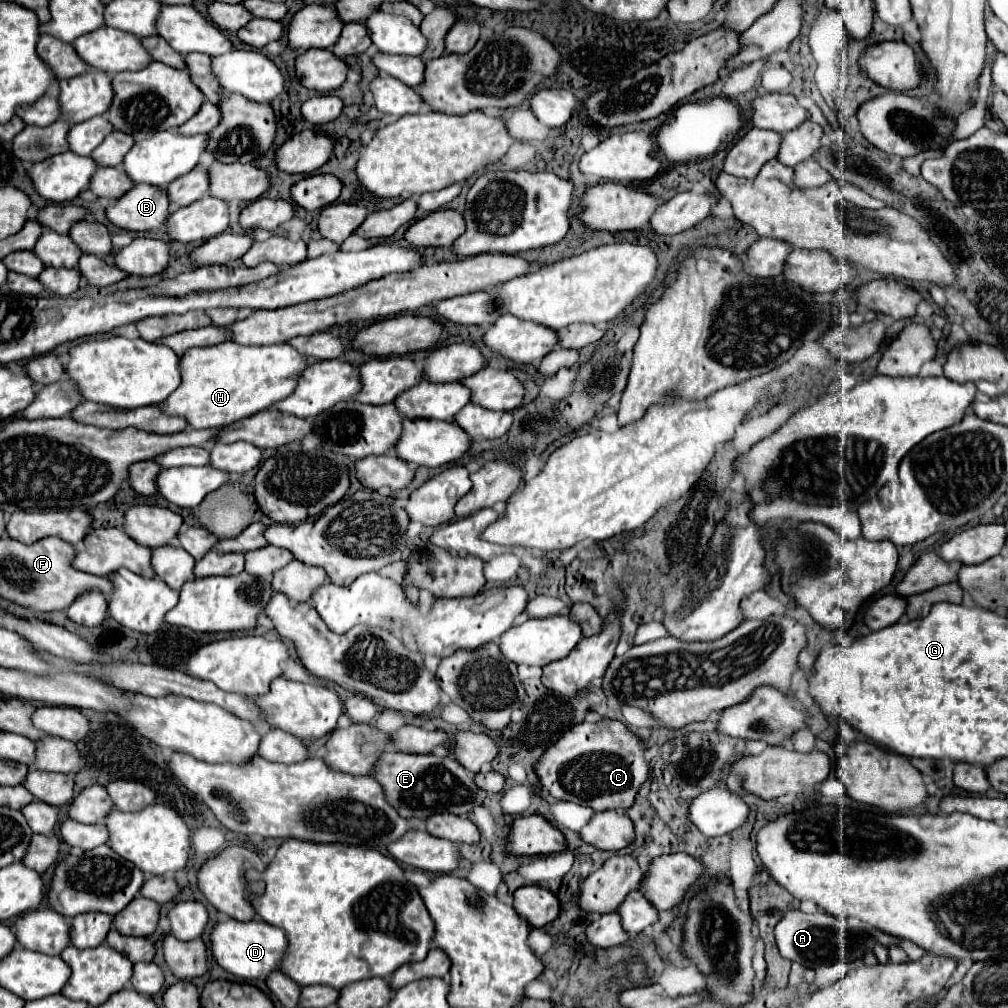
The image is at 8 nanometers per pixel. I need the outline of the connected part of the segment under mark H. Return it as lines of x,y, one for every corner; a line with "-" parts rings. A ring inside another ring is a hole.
225,341
191,349
181,357
181,385
161,407
169,415
183,415
193,429
225,427
287,399
309,363
313,363
313,359
301,355
289,343
259,347

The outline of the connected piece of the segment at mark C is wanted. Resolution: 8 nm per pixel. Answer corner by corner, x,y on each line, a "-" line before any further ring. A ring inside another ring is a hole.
601,719
569,729
543,753
535,771
541,785
549,789
555,799
587,805
595,811
627,811
649,775
649,761
645,757
645,745
635,733
617,719

